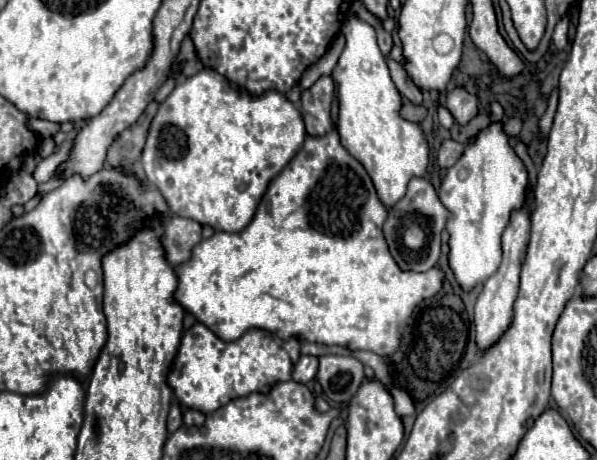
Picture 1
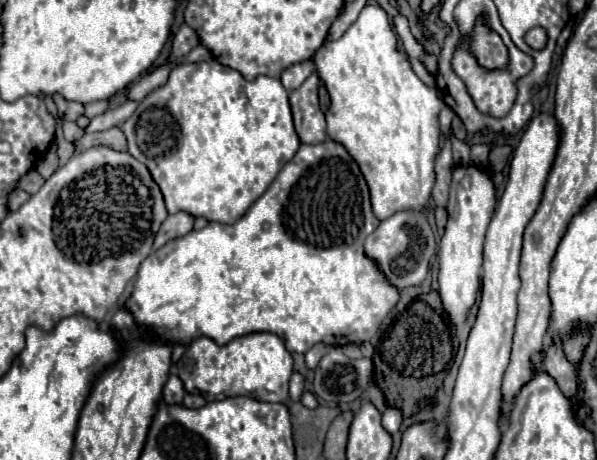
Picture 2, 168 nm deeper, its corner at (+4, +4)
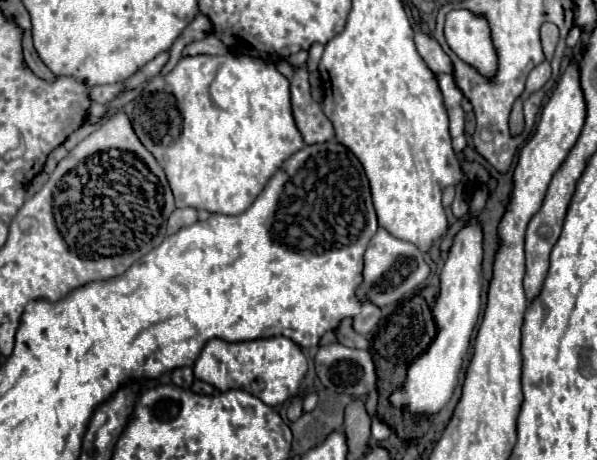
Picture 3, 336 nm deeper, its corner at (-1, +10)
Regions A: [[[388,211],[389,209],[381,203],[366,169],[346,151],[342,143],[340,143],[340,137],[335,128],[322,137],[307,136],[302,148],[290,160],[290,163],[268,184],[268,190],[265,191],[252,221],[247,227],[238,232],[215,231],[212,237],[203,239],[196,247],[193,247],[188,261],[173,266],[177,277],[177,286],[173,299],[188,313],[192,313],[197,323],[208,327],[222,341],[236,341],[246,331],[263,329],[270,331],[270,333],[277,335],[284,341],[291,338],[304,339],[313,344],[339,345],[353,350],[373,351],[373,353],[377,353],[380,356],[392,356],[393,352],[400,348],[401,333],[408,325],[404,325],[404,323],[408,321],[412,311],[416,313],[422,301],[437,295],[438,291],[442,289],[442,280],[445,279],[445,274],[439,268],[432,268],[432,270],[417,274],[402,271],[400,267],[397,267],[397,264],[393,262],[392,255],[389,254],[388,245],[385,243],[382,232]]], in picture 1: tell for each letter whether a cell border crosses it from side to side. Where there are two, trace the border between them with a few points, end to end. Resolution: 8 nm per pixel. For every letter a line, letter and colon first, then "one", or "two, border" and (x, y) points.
A: one

